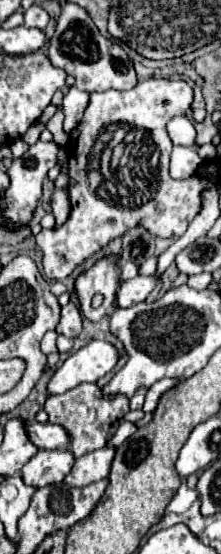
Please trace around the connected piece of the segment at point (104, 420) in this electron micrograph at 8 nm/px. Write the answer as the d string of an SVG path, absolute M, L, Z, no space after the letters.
M82 384L64 394L48 396L44 410L52 424L60 424L66 430L70 430L70 436L74 438L74 442L70 442L70 450L78 458L86 452L106 446L106 442L114 436L118 426L124 422L124 416L130 412L130 400L124 394L104 396L98 384Z

